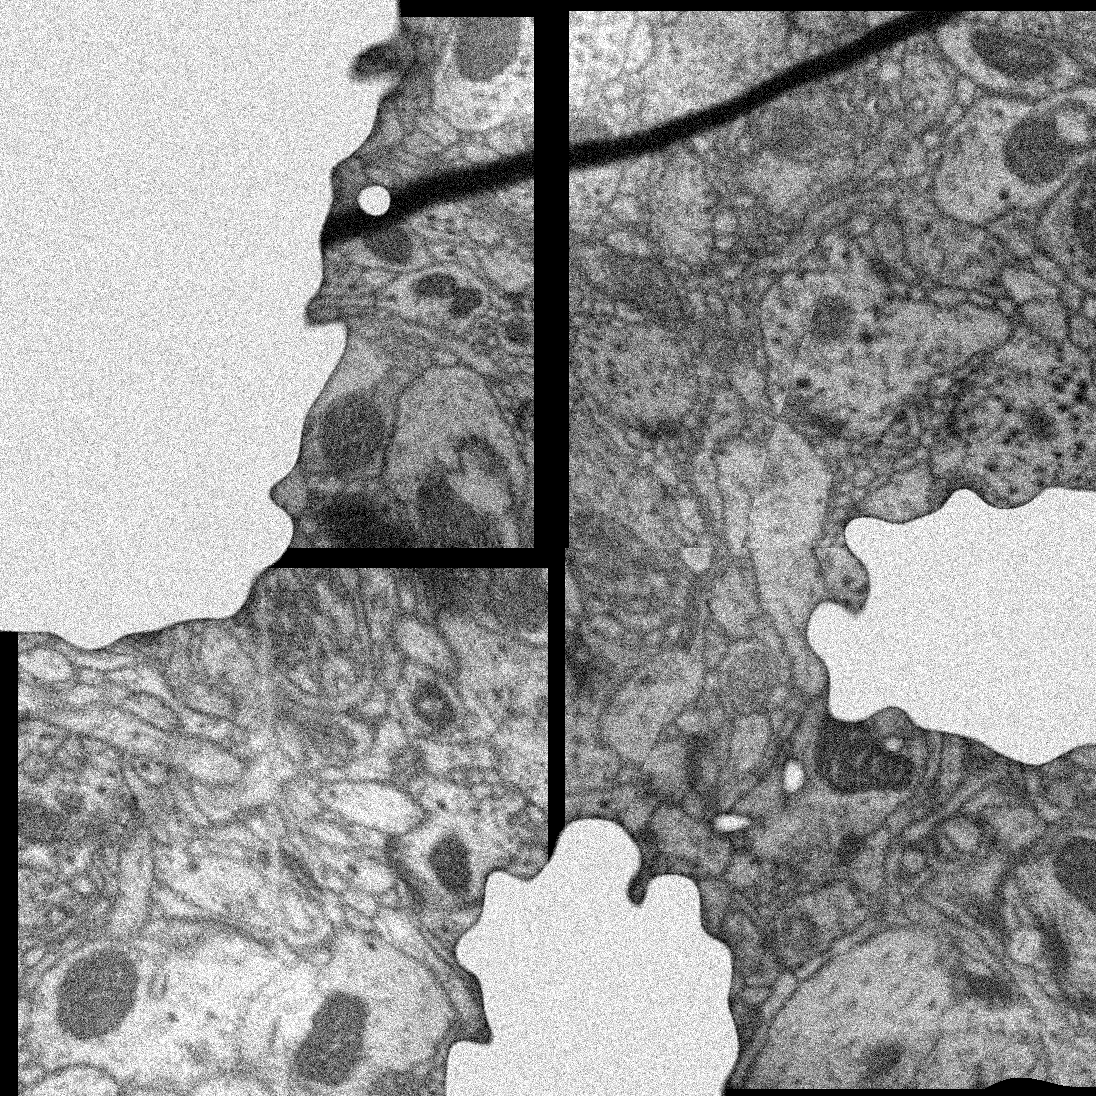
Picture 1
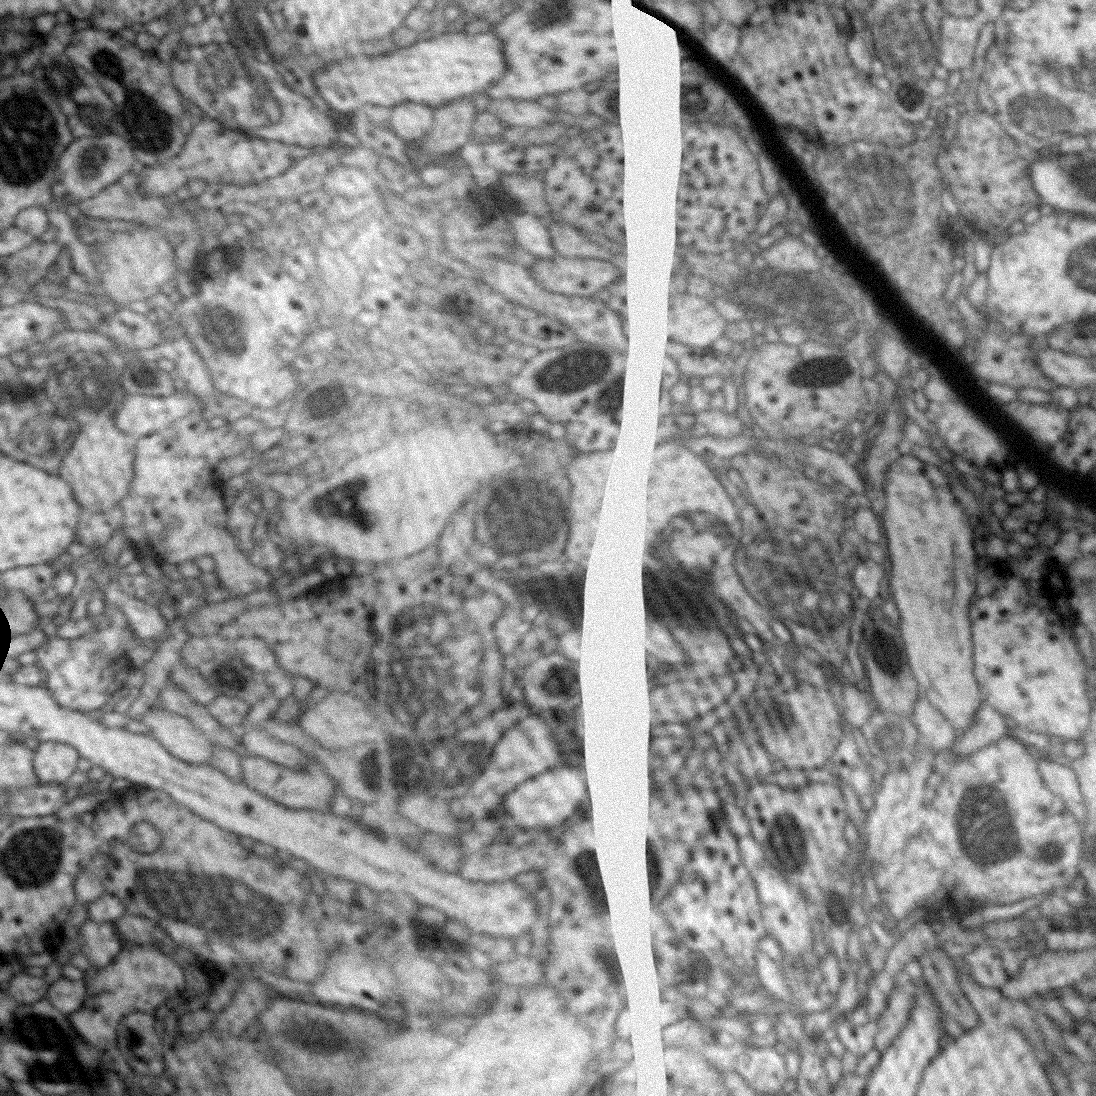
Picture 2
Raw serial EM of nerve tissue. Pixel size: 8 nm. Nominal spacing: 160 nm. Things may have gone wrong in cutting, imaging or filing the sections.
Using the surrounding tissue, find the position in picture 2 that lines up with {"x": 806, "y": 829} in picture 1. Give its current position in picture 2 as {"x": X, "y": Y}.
{"x": 952, "y": 897}

